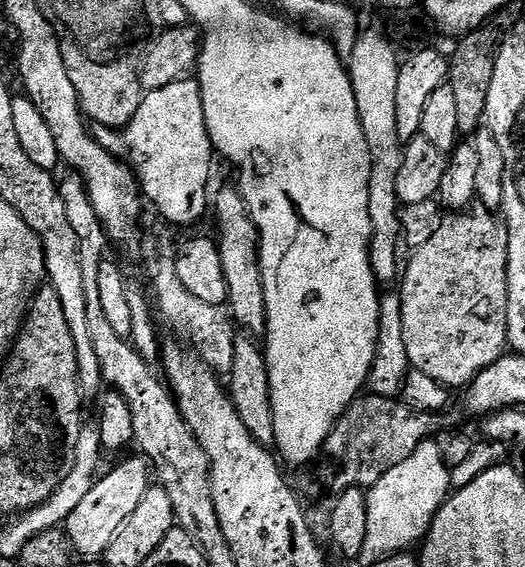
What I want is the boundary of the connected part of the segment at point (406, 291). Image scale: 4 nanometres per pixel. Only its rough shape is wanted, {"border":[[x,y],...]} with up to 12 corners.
{"border":[[442,217],[399,282],[409,365],[468,386],[509,346],[509,228]]}

